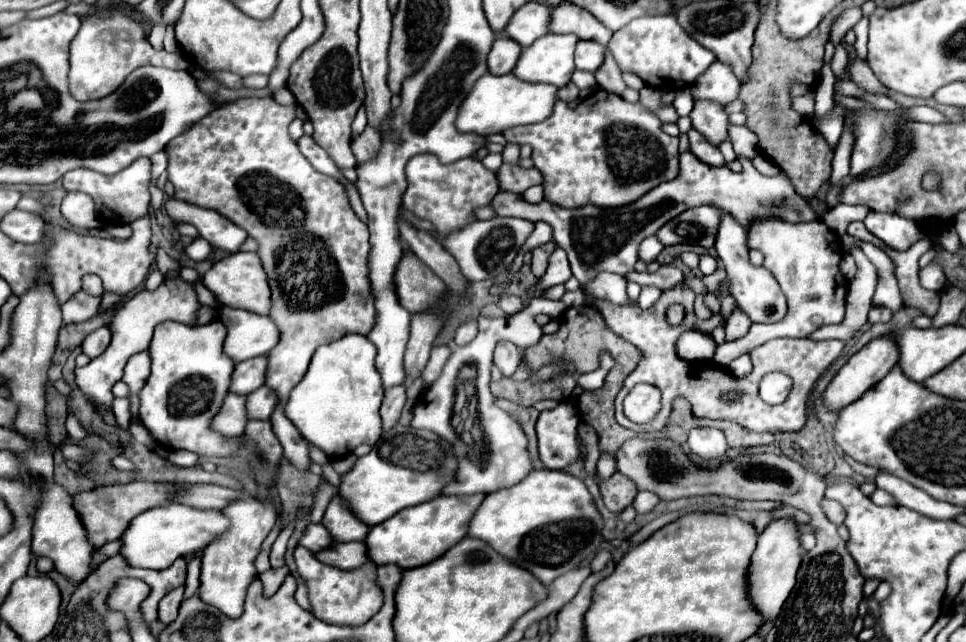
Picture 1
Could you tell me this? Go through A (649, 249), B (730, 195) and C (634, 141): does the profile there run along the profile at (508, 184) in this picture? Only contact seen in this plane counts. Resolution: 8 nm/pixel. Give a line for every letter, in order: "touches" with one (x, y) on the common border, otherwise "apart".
A: apart
B: touches (511, 191)
C: touches (541, 173)

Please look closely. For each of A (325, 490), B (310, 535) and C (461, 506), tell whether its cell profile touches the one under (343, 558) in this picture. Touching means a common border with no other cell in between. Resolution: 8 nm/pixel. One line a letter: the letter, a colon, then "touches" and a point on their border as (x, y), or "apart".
A: apart
B: touches (323, 549)
C: touches (366, 551)

